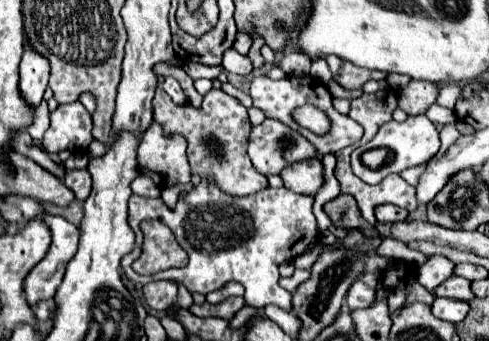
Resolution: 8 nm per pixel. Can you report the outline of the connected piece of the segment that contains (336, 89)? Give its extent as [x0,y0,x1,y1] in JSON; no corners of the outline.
[326,79,362,101]

